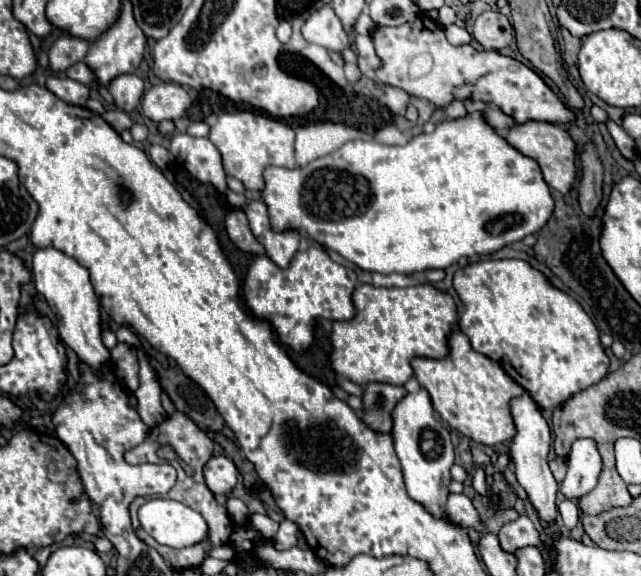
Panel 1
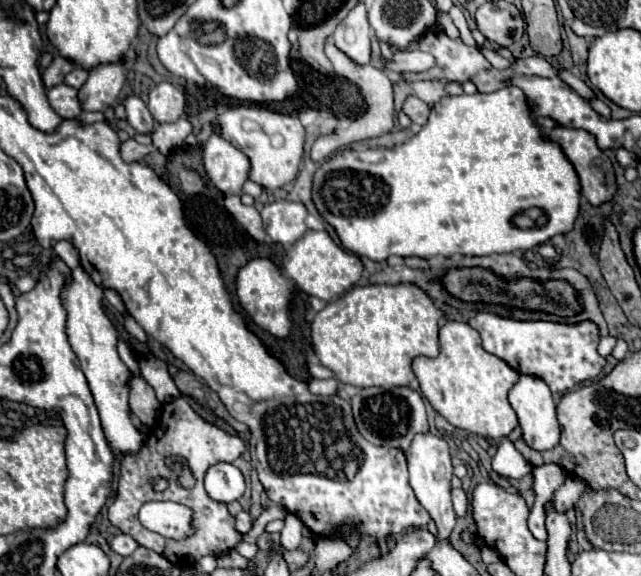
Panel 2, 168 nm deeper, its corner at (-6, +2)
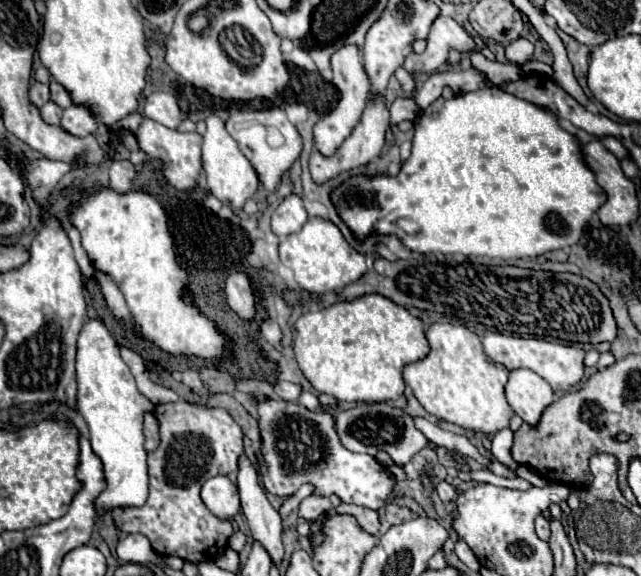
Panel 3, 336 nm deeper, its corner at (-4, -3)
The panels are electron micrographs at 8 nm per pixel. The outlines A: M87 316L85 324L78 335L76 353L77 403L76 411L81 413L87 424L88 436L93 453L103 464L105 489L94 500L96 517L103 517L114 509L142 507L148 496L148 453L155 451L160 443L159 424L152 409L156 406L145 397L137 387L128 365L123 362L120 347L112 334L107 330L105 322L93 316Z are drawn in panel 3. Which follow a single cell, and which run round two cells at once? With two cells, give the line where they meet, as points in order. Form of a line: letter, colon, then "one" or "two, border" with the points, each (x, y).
A: two, border (151, 412), (143, 416), (142, 424), (143, 446), (148, 452)

